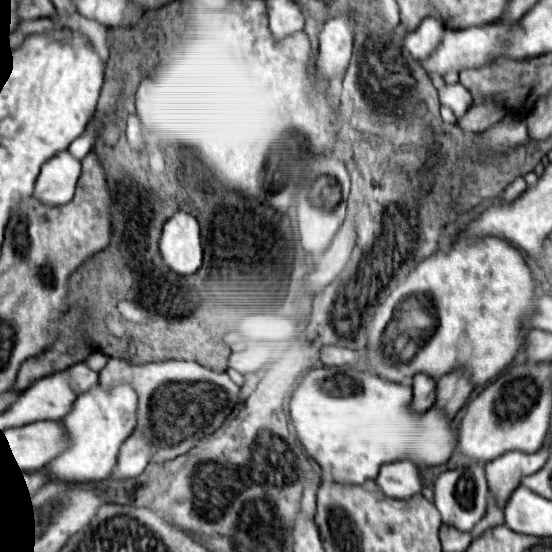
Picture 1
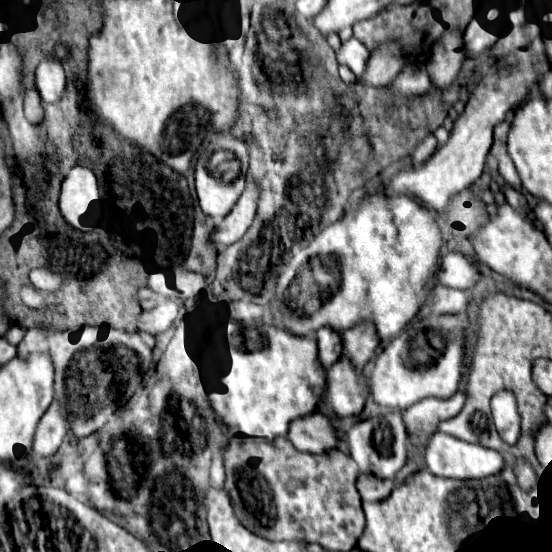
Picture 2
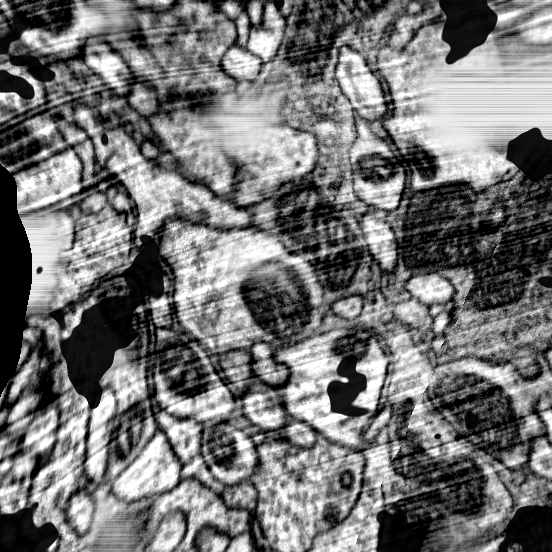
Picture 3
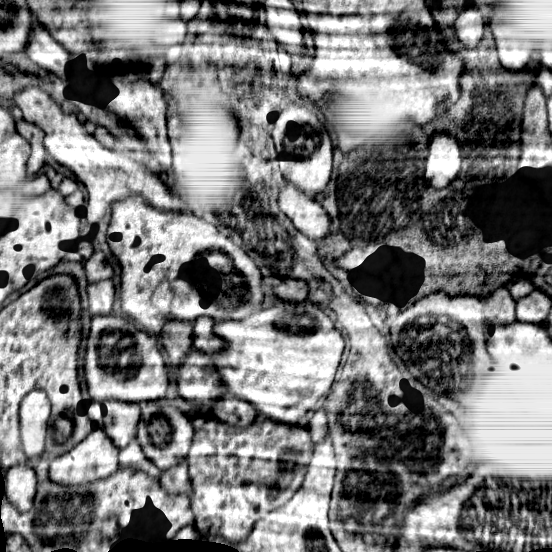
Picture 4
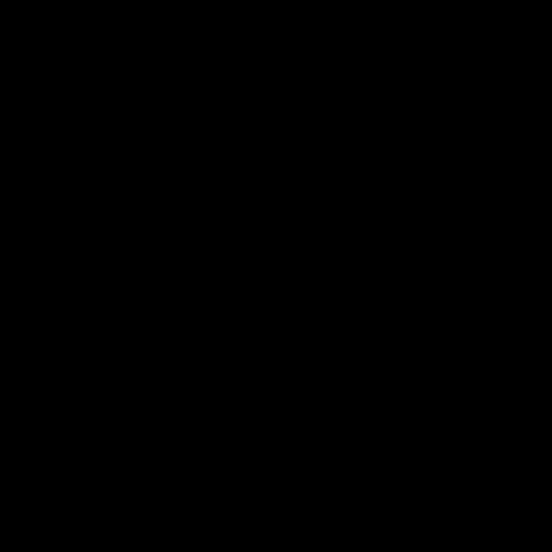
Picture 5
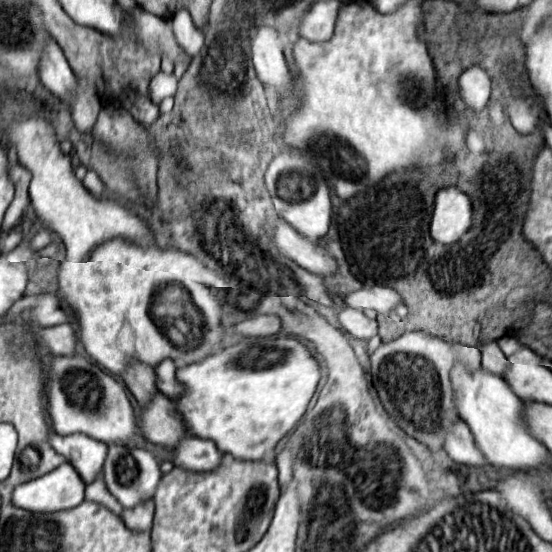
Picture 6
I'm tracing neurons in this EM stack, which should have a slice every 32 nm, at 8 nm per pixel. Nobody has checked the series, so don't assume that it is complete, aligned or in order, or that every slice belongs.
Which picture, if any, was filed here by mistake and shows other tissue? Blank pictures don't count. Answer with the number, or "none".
none

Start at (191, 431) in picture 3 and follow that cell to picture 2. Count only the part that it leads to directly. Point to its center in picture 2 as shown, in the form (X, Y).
(425, 416)

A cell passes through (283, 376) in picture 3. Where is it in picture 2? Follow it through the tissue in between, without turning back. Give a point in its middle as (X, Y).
(331, 344)

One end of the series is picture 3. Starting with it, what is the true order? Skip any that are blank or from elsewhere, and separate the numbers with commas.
3, 4, 6, 1, 2

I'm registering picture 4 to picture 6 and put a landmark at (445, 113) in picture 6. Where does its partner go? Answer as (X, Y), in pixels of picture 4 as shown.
(439, 59)

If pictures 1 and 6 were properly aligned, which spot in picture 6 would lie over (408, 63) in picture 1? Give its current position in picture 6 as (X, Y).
(201, 62)

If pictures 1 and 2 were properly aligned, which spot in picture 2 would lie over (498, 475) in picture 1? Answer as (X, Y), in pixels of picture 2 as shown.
(415, 422)

